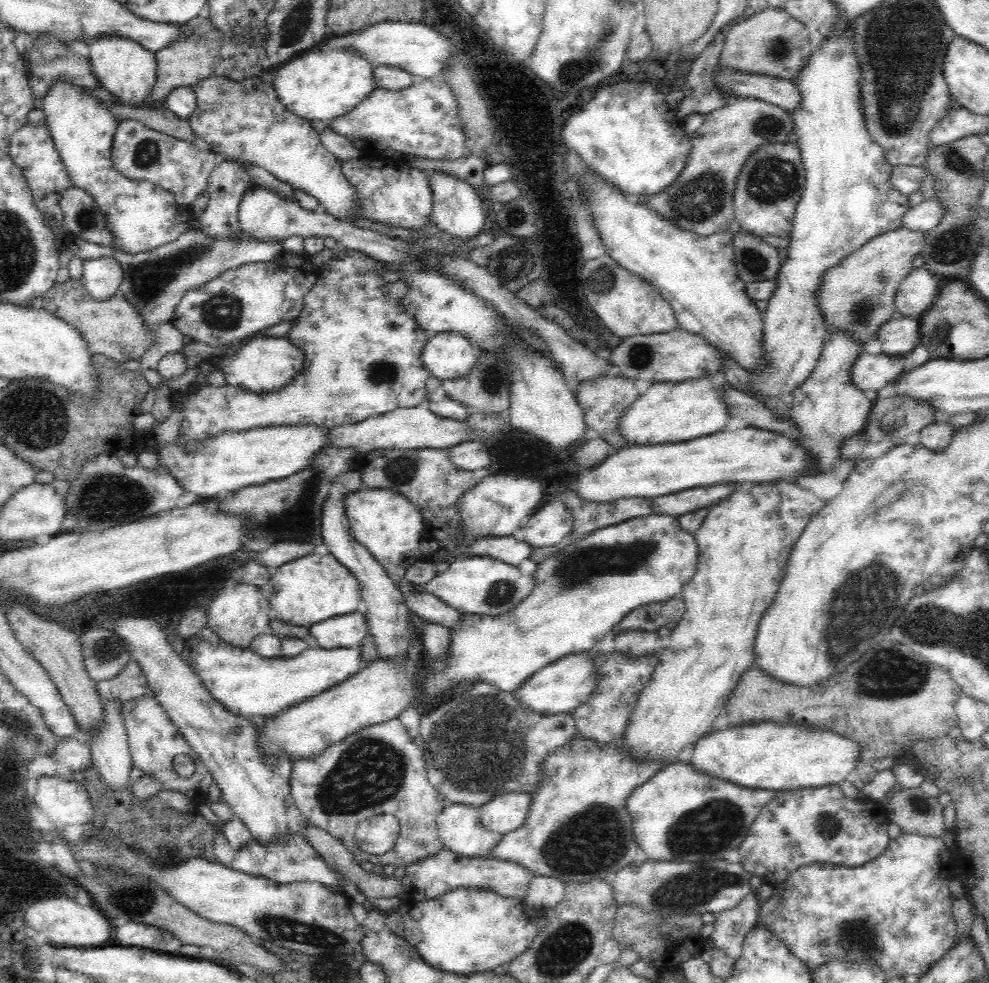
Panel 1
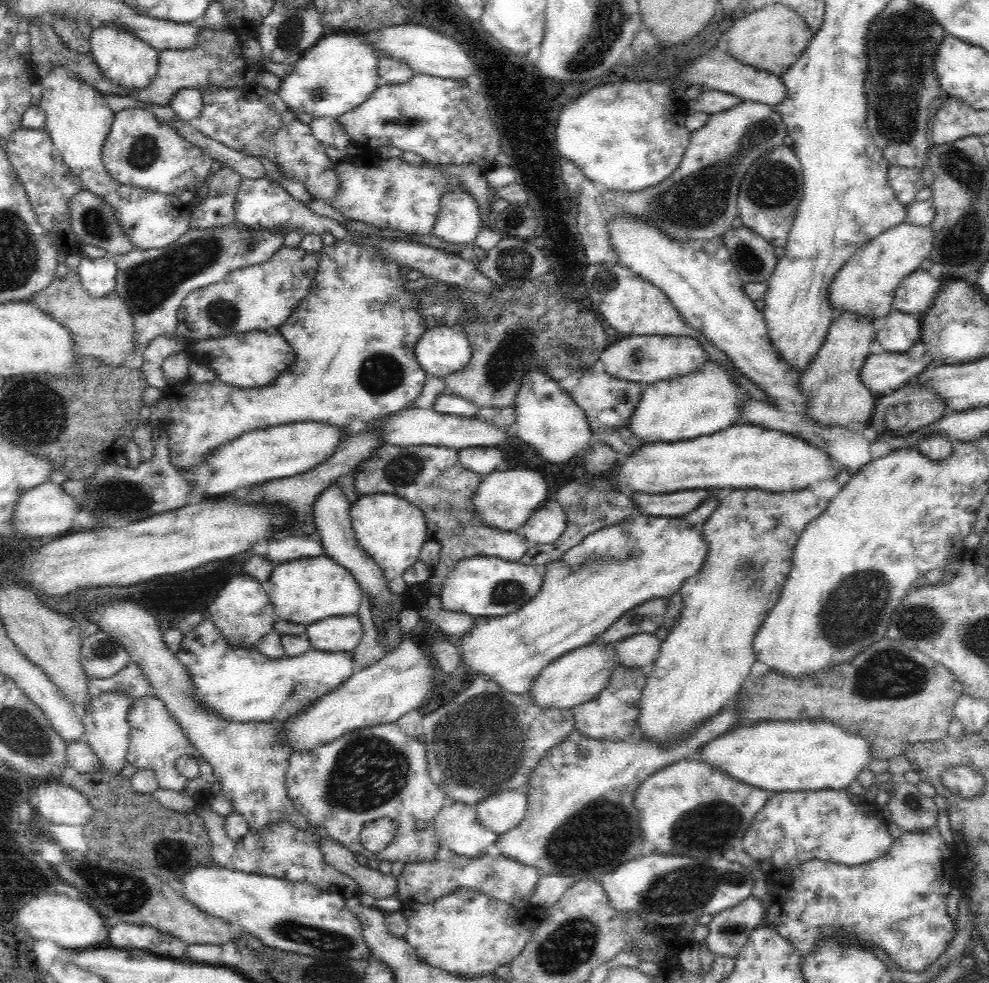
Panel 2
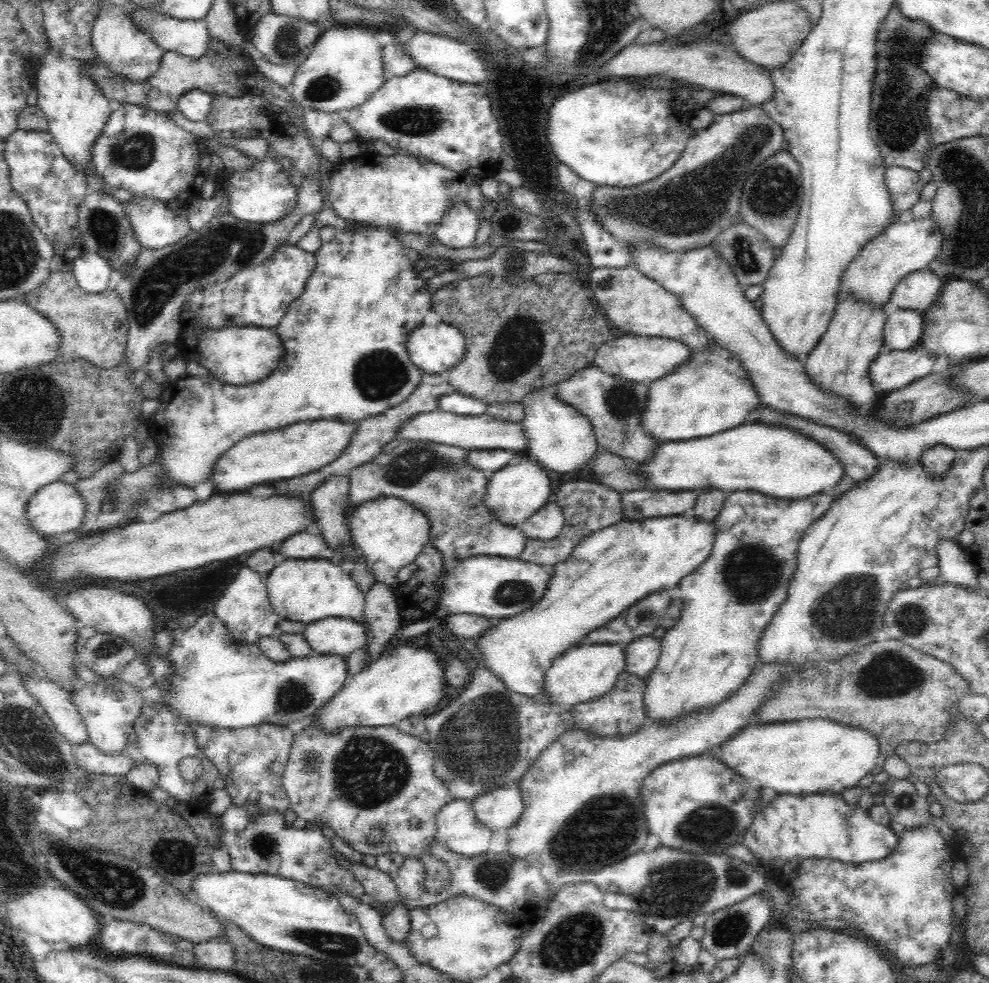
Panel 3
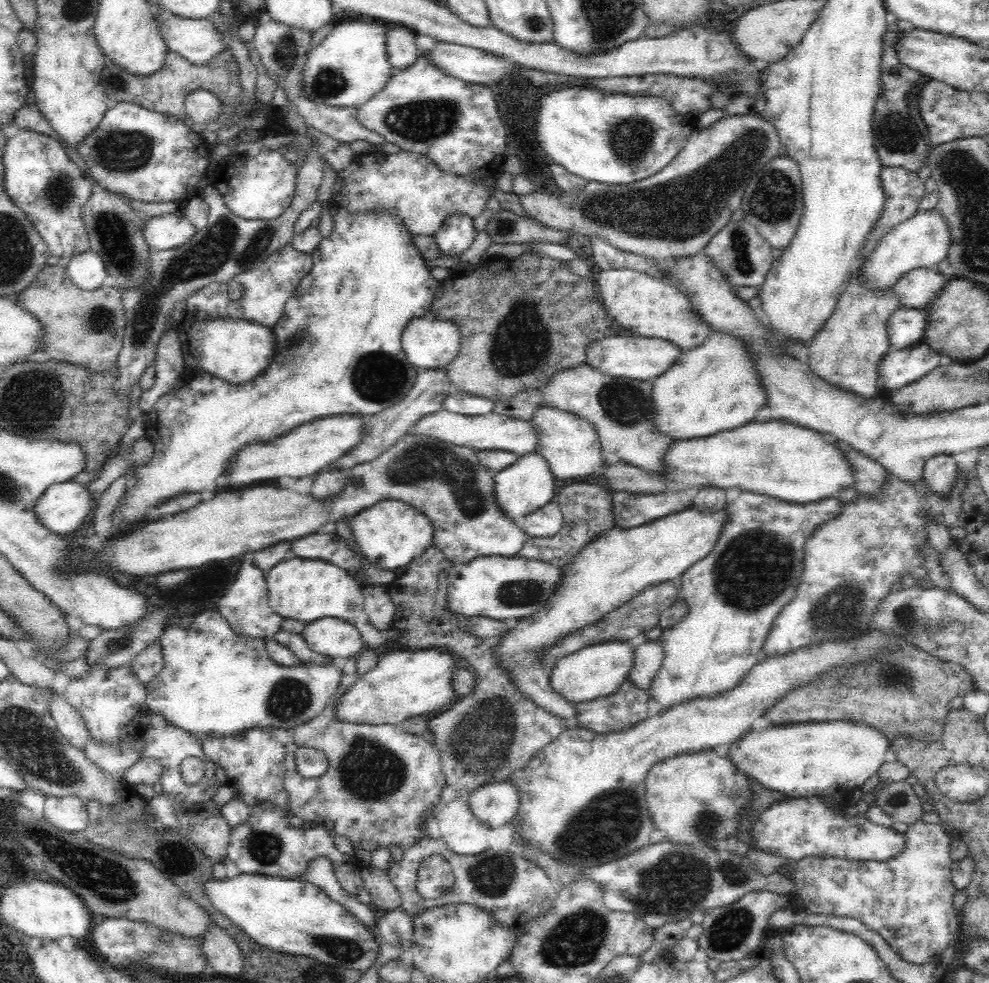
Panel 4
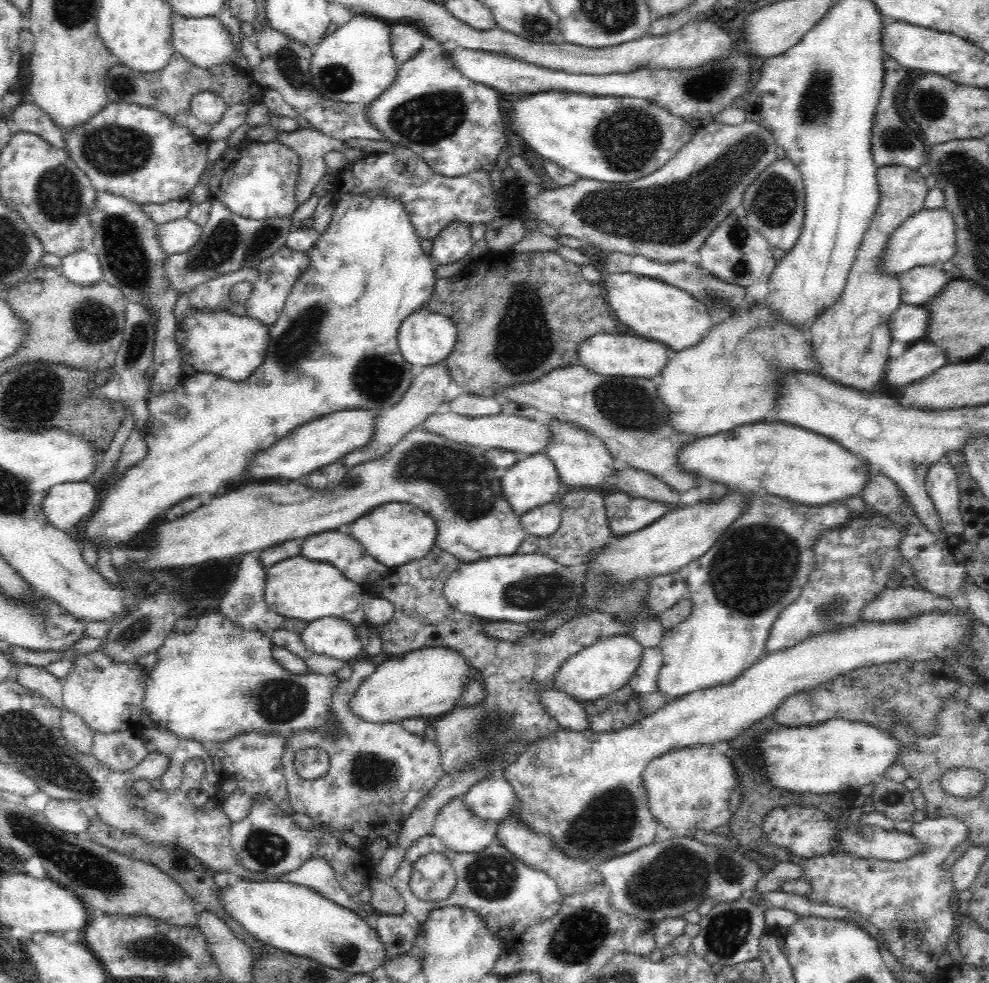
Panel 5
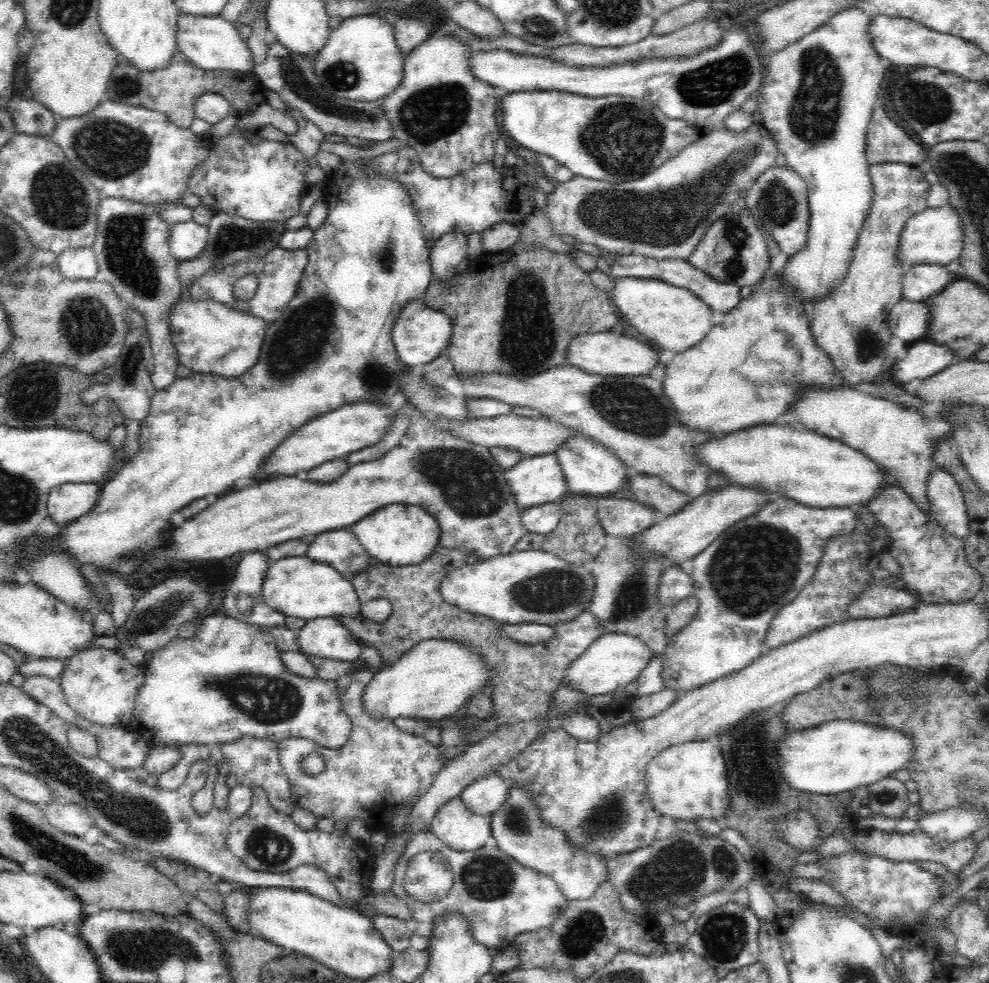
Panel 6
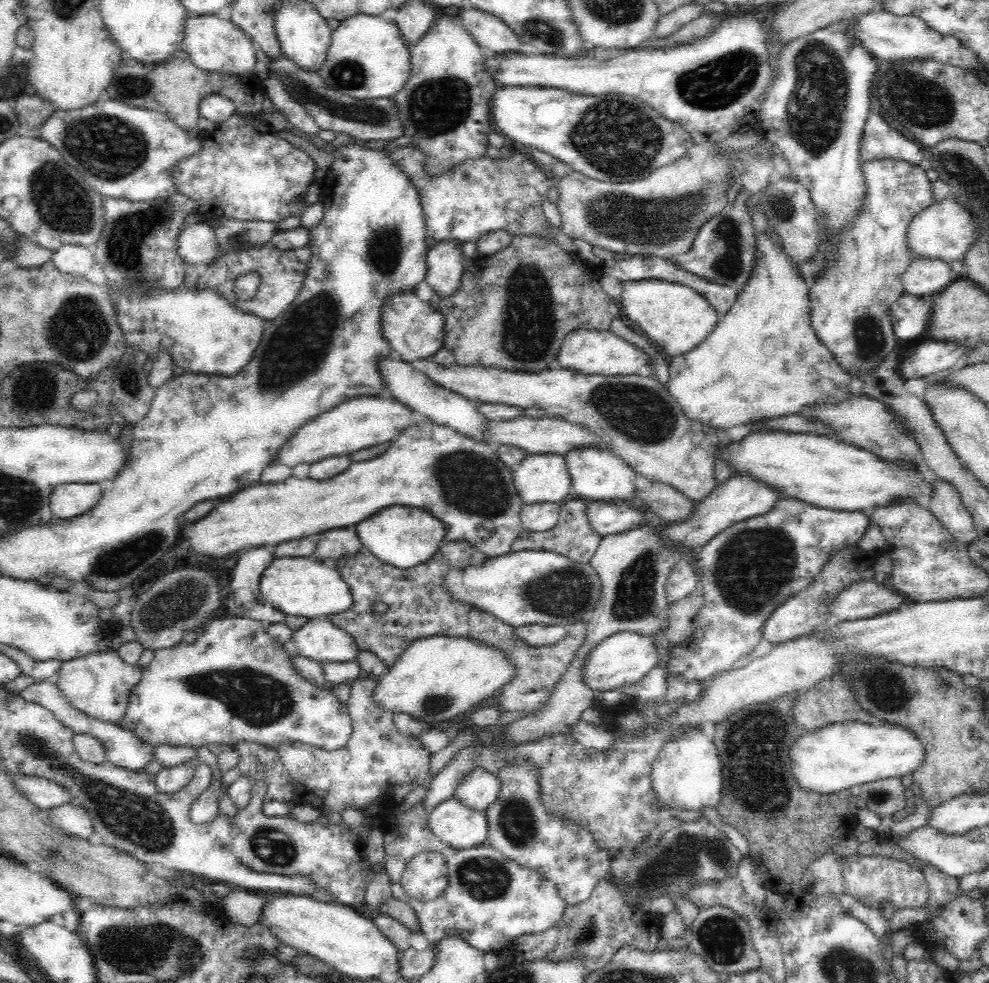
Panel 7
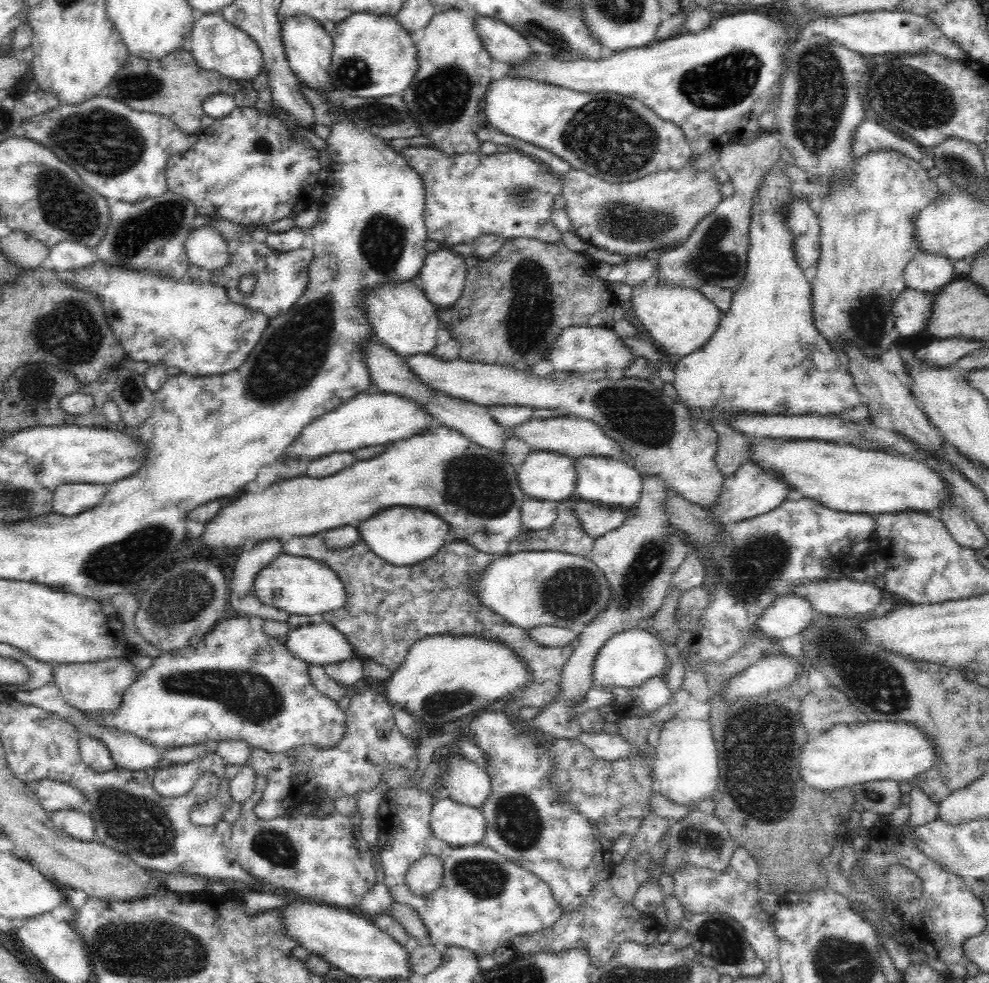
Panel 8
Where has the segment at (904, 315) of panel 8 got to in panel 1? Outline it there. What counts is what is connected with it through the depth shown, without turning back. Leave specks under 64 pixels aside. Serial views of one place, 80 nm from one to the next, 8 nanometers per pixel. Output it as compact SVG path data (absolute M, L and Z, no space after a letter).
M897 316L889 320L877 332L882 353L892 358L905 357L920 343L919 330L918 320L915 318Z

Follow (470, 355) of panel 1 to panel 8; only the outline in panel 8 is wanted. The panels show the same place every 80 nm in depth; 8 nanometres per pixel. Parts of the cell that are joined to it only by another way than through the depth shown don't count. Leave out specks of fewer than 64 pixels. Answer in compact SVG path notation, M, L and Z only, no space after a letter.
M386 284L374 288L365 298L365 314L371 322L376 340L393 351L398 357L404 360L420 354L432 355L437 348L437 332L440 326L439 316L435 306L424 297L423 293L412 284Z

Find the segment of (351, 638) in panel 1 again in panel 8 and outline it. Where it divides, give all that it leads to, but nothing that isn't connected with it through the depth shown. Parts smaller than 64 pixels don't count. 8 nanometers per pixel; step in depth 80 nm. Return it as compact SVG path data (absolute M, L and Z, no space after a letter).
M321 619L290 631L284 643L302 662L324 666L356 658L348 638L335 626Z

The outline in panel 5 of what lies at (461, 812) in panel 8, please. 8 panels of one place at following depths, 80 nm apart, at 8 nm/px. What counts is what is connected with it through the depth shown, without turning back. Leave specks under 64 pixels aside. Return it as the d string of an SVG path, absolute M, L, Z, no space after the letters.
M465 794L440 808L434 821L434 837L457 853L477 853L492 843L488 822L476 817L465 805Z

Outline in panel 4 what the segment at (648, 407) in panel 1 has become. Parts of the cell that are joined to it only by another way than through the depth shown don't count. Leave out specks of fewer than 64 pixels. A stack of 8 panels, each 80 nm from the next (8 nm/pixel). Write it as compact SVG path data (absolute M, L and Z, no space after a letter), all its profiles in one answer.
M712 331L697 348L684 351L682 358L652 382L652 427L676 441L711 437L713 434L732 430L733 427L752 423L754 414L766 406L764 387L747 350L736 337Z

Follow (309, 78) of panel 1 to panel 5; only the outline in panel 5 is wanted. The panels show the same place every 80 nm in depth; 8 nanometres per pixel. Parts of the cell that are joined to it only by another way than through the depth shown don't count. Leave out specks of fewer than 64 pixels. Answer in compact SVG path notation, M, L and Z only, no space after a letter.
M361 14L338 26L329 35L325 35L316 44L312 58L310 58L308 73L310 73L312 87L322 96L334 102L334 104L344 102L346 104L358 103L367 106L370 102L374 102L394 82L396 72L399 69L396 59L392 55L390 29L382 20Z

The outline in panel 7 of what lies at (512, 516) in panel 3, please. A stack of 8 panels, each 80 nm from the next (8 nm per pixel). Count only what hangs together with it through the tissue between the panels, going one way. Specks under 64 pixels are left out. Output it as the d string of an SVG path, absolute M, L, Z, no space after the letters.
M557 454L526 455L512 469L512 482L523 505L562 503L570 491L570 475L564 457Z

